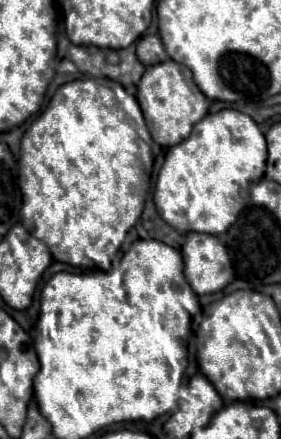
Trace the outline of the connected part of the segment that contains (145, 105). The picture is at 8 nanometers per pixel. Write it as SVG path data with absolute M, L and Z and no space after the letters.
M166 60L146 68L142 80L138 82L136 98L152 140L164 148L176 146L178 142L186 140L186 136L190 136L190 128L208 114L210 106L208 98L194 84L192 72L174 60Z

